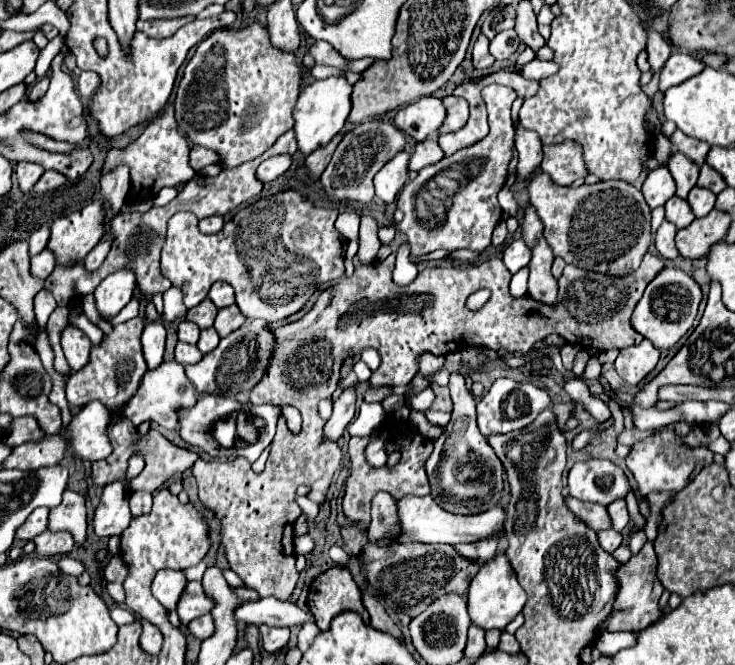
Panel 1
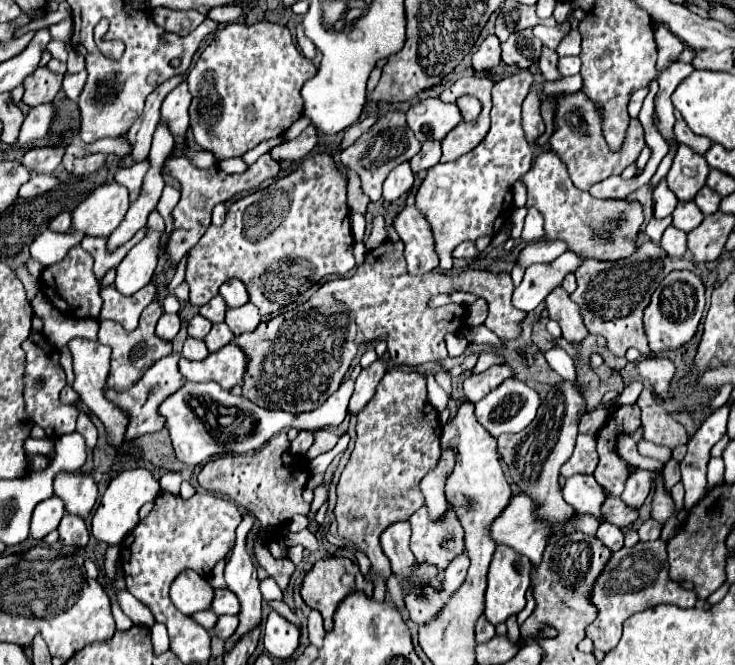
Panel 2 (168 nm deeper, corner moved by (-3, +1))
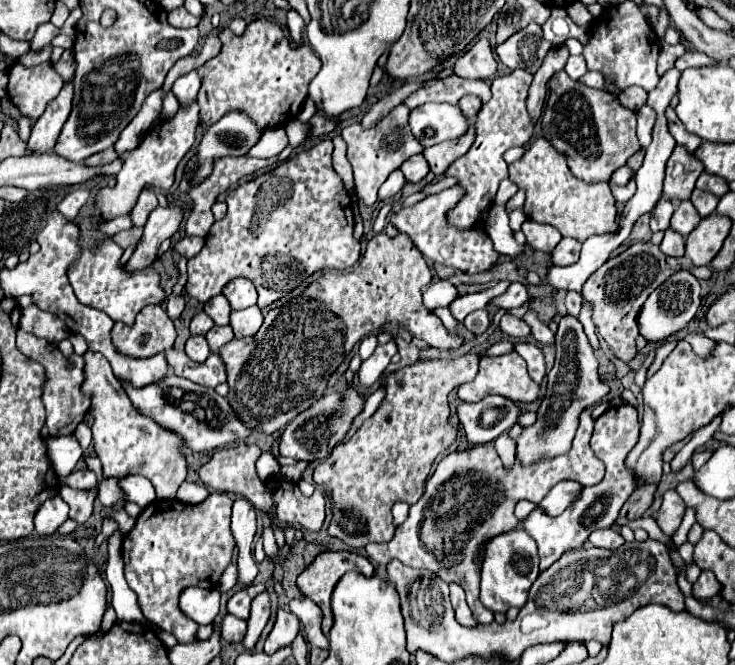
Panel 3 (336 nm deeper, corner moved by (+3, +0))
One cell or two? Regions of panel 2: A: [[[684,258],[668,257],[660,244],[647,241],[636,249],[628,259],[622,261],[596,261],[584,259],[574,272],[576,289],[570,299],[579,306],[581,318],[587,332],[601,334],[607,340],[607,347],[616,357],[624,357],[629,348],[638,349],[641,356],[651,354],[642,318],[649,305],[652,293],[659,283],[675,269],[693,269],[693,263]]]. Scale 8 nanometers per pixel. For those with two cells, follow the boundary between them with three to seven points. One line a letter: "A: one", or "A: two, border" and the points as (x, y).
A: one

